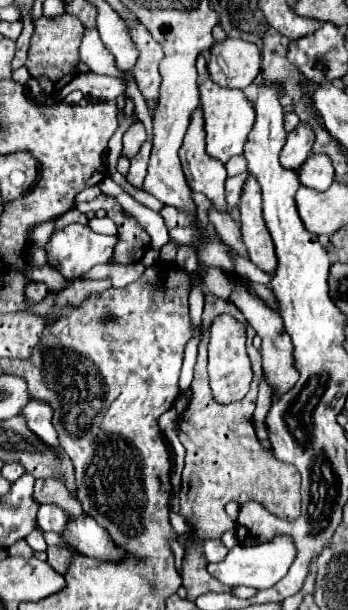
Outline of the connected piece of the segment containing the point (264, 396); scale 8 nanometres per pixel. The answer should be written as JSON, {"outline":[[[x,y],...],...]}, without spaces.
{"outline":[[[263,375],[261,383],[259,383],[259,397],[257,397],[257,409],[255,409],[253,419],[265,421],[265,415],[267,415],[269,407],[271,407],[271,391],[269,391],[269,385],[265,383],[265,375]]]}

